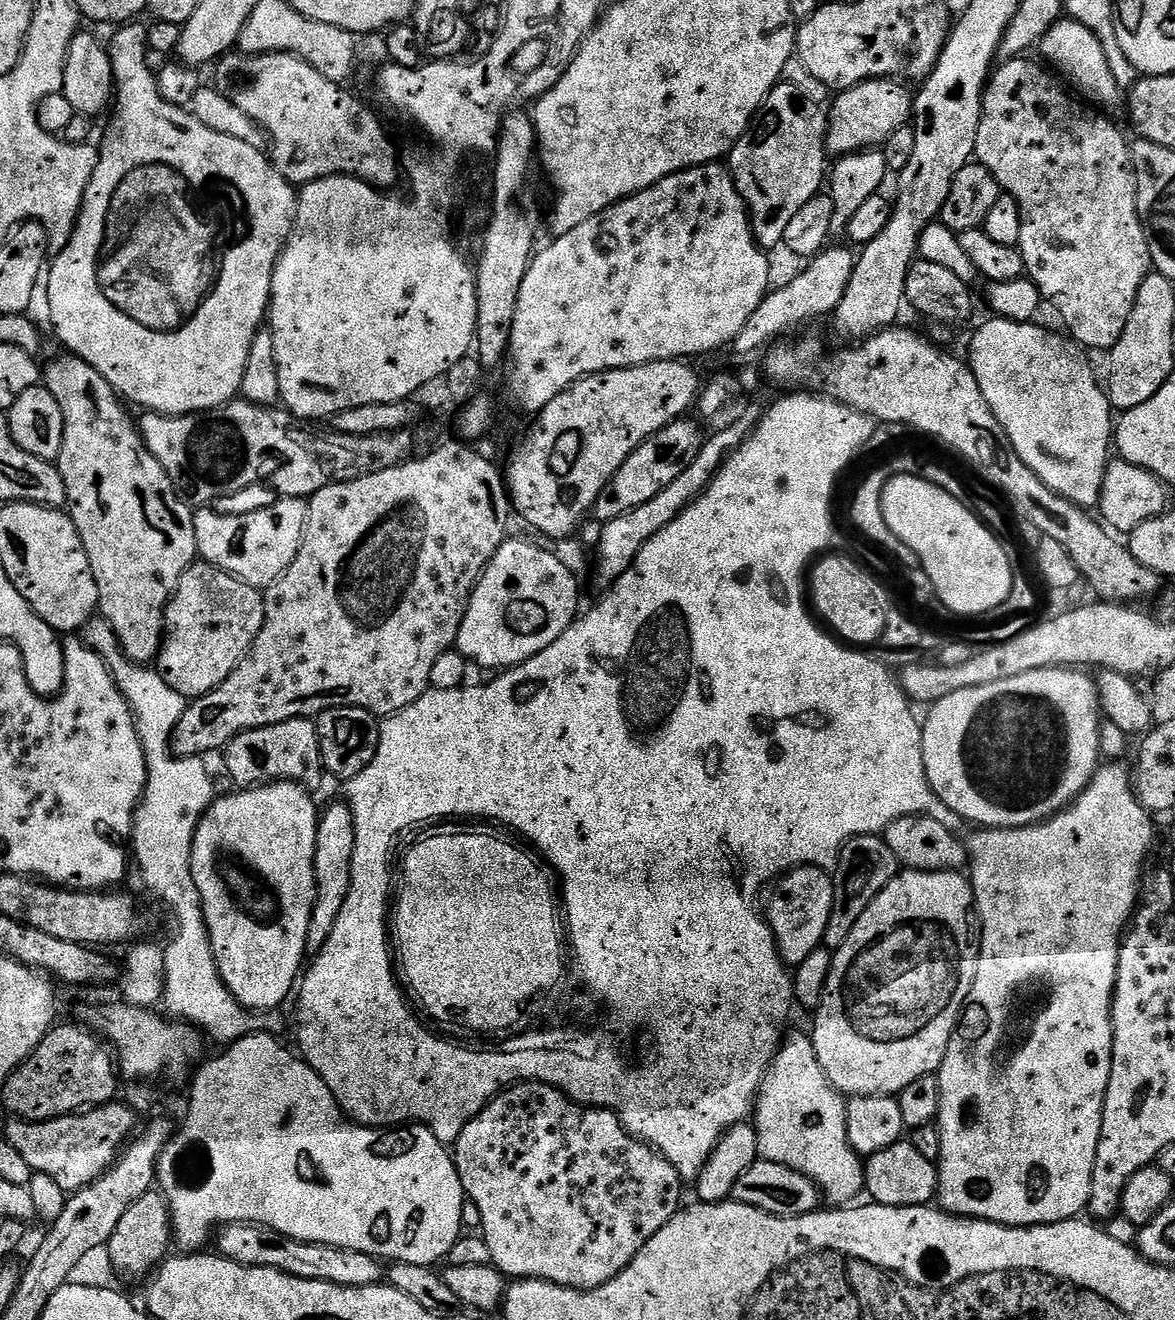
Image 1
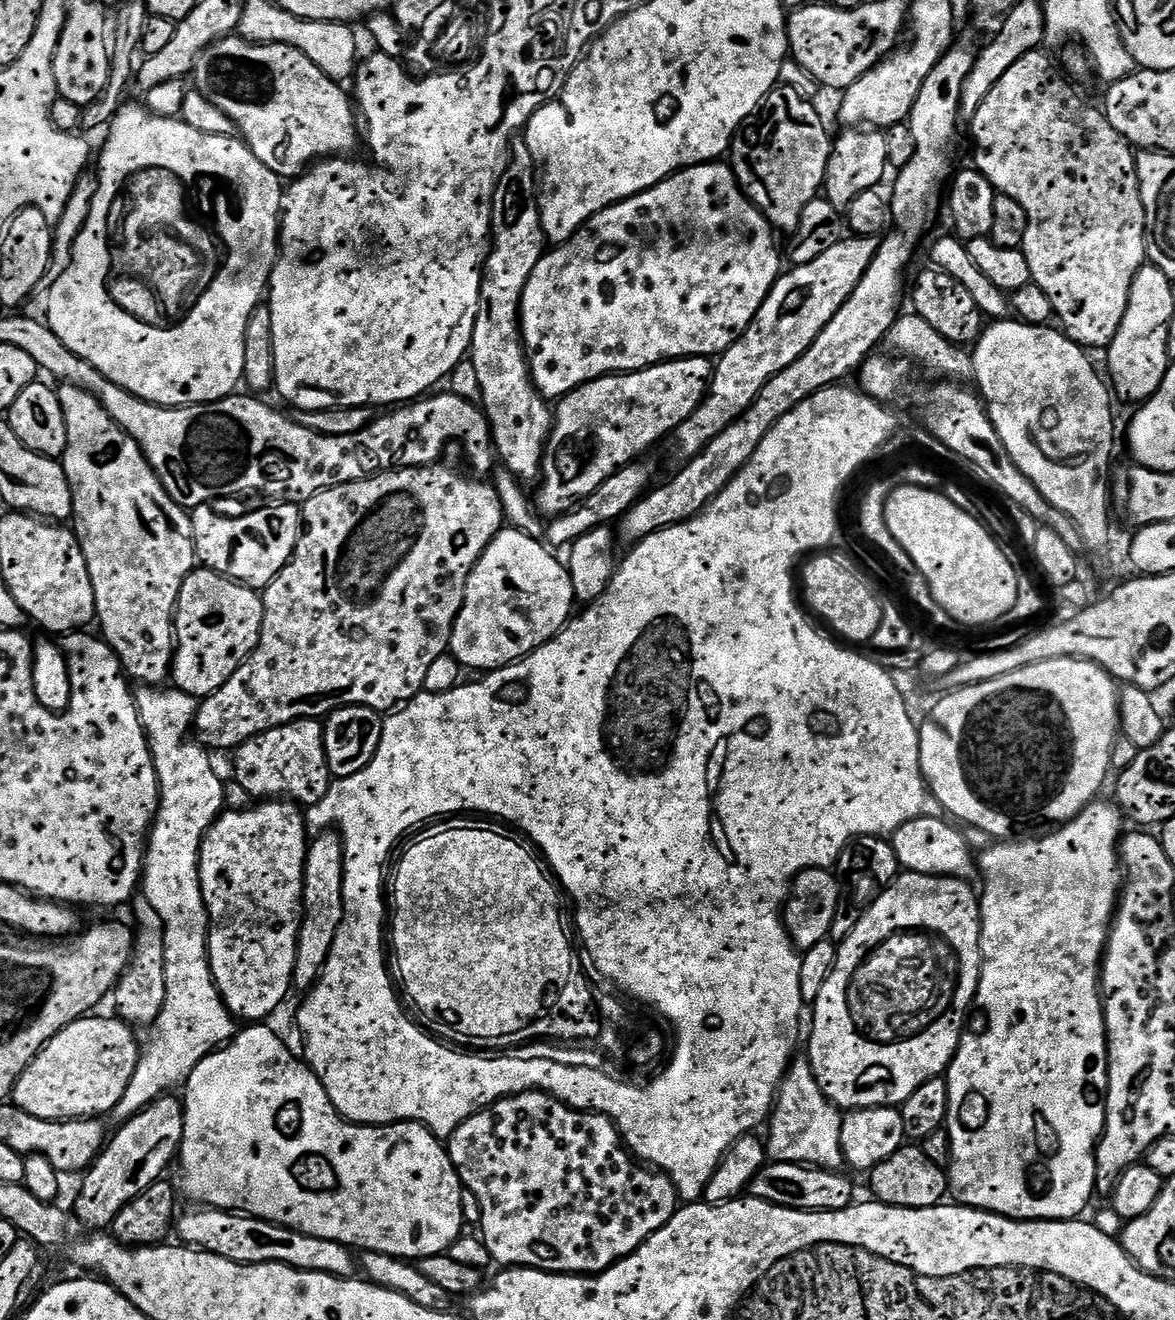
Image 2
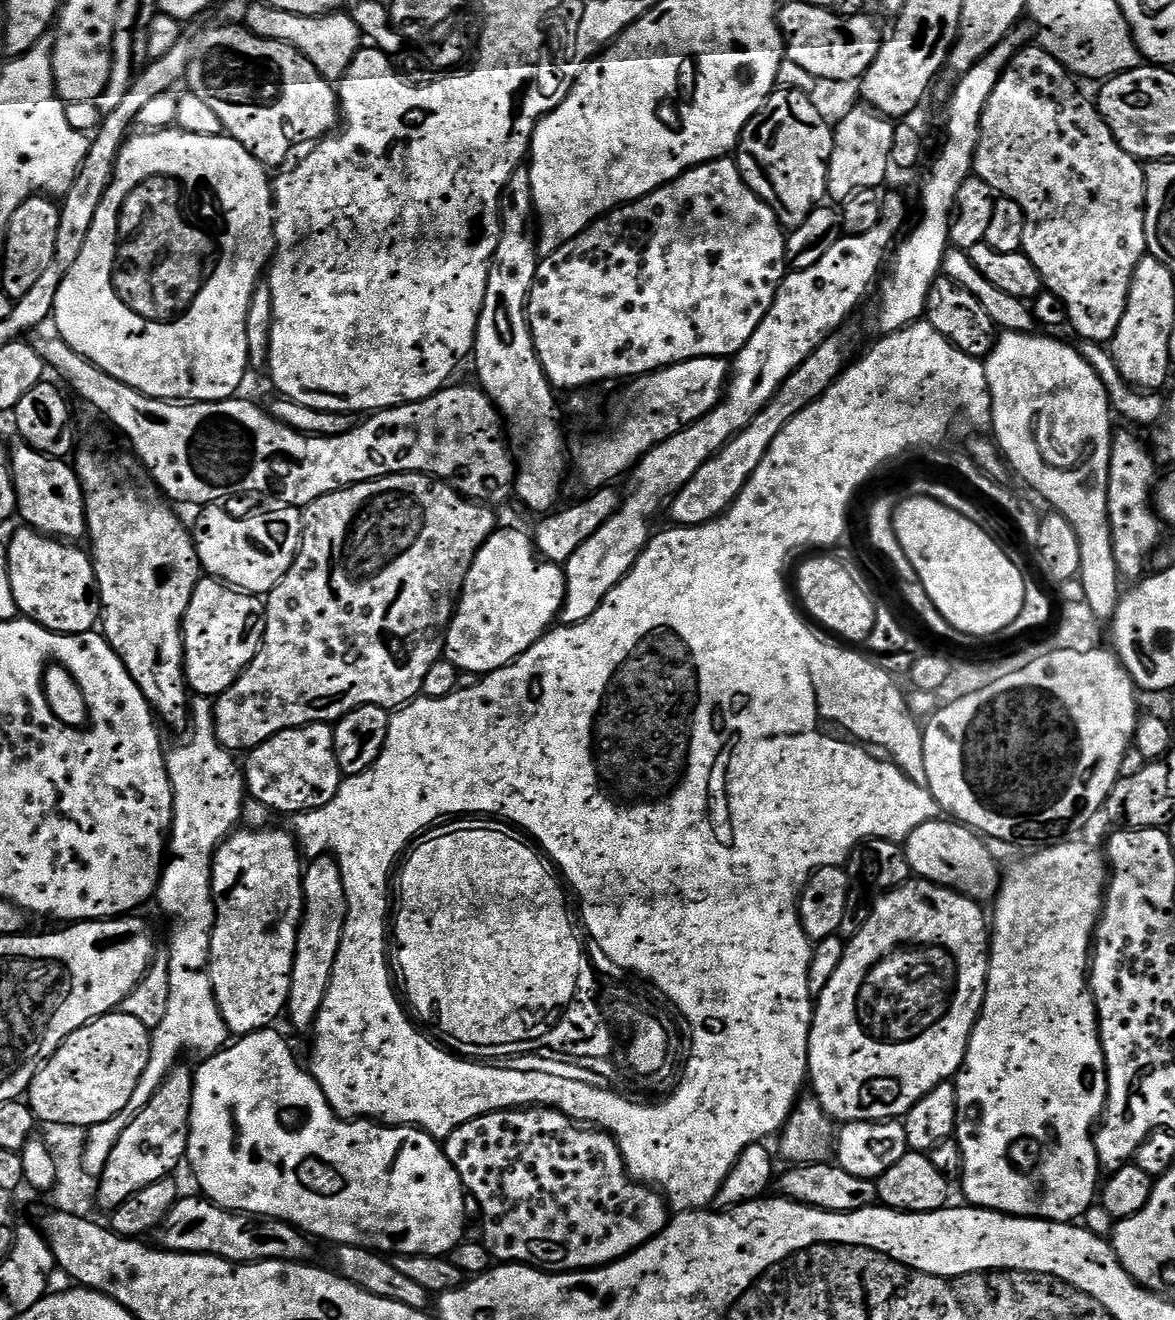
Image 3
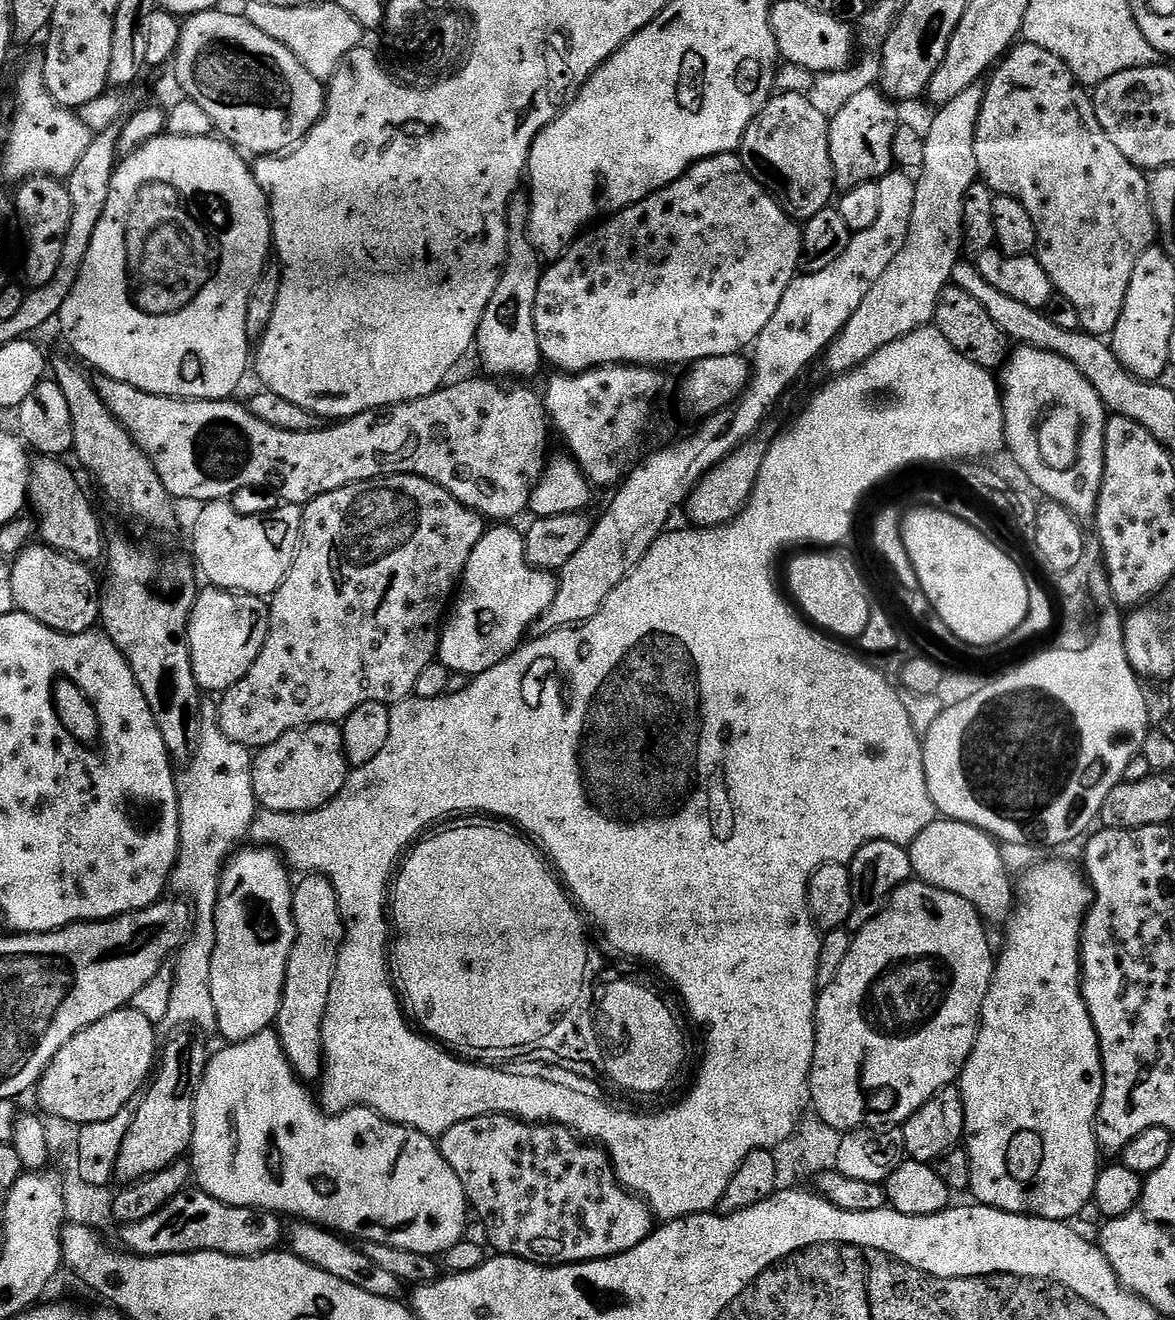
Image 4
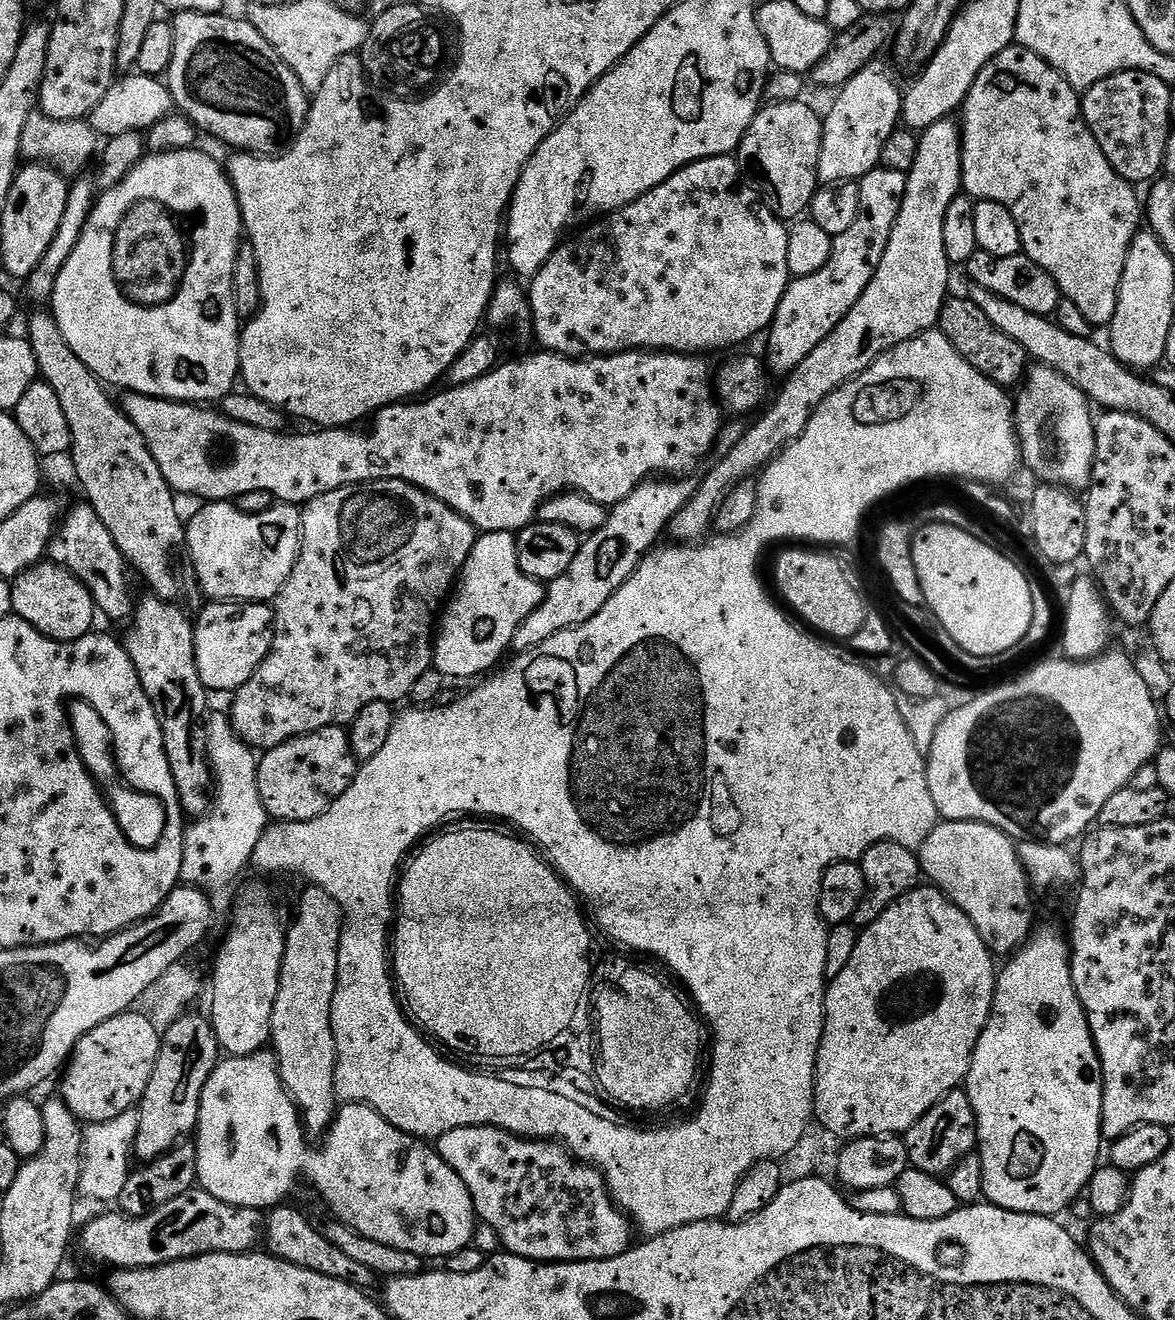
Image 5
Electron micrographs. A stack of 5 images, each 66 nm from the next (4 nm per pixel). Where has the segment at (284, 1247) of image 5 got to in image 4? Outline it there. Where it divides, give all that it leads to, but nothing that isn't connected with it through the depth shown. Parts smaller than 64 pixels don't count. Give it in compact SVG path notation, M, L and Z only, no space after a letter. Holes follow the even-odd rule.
M293 1219L287 1225L286 1248L302 1262L326 1274L334 1274L334 1278L342 1278L342 1282L350 1282L350 1286L358 1286L358 1290L366 1290L366 1294L374 1294L374 1298L394 1300L401 1295L399 1293L402 1291L400 1280L394 1278L394 1274L389 1274L382 1266L376 1265L372 1259L366 1258L363 1247L341 1238L327 1228L312 1224L309 1220Z

